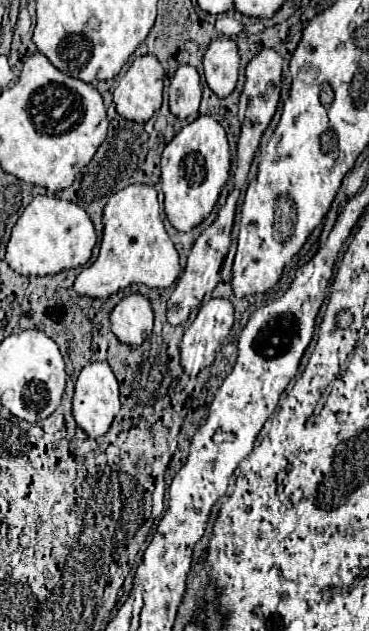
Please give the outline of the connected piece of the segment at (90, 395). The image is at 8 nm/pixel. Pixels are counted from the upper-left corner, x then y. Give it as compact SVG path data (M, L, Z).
M92 362L82 368L76 380L76 390L72 398L72 410L76 424L90 436L98 438L108 432L114 416L120 412L120 392L118 392L118 380L108 366L108 362Z

